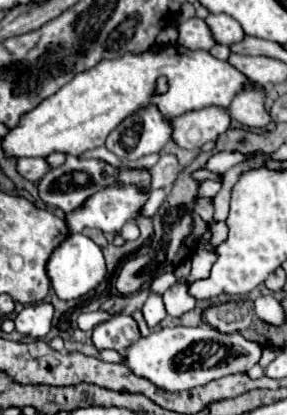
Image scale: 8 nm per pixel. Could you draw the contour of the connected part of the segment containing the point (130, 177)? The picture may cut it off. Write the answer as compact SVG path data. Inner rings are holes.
M119 167L119 179L125 183L125 187L107 187L95 195L91 195L81 209L73 211L67 215L67 225L71 233L81 233L85 227L95 227L101 229L103 233L119 233L125 221L135 221L135 215L139 215L143 203L147 201L149 193L139 191L139 185L149 183L149 175L145 171L133 171L129 167Z

